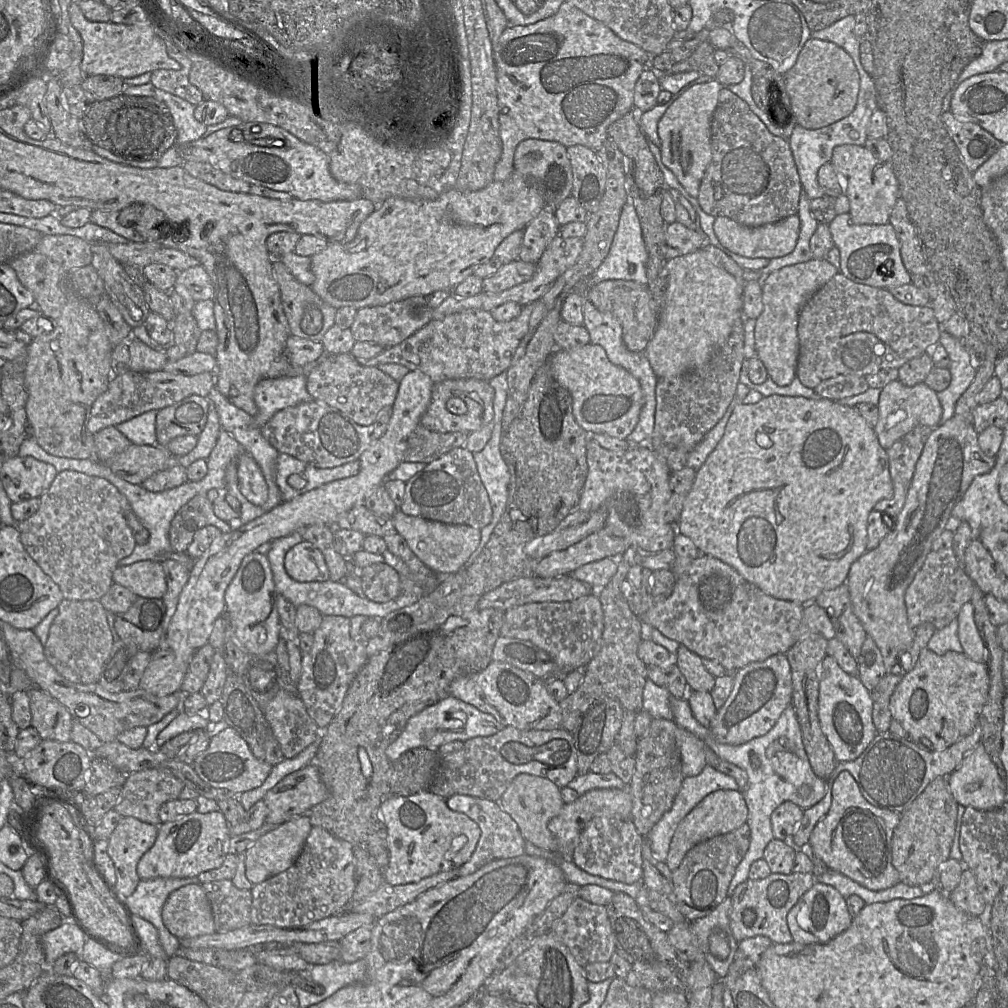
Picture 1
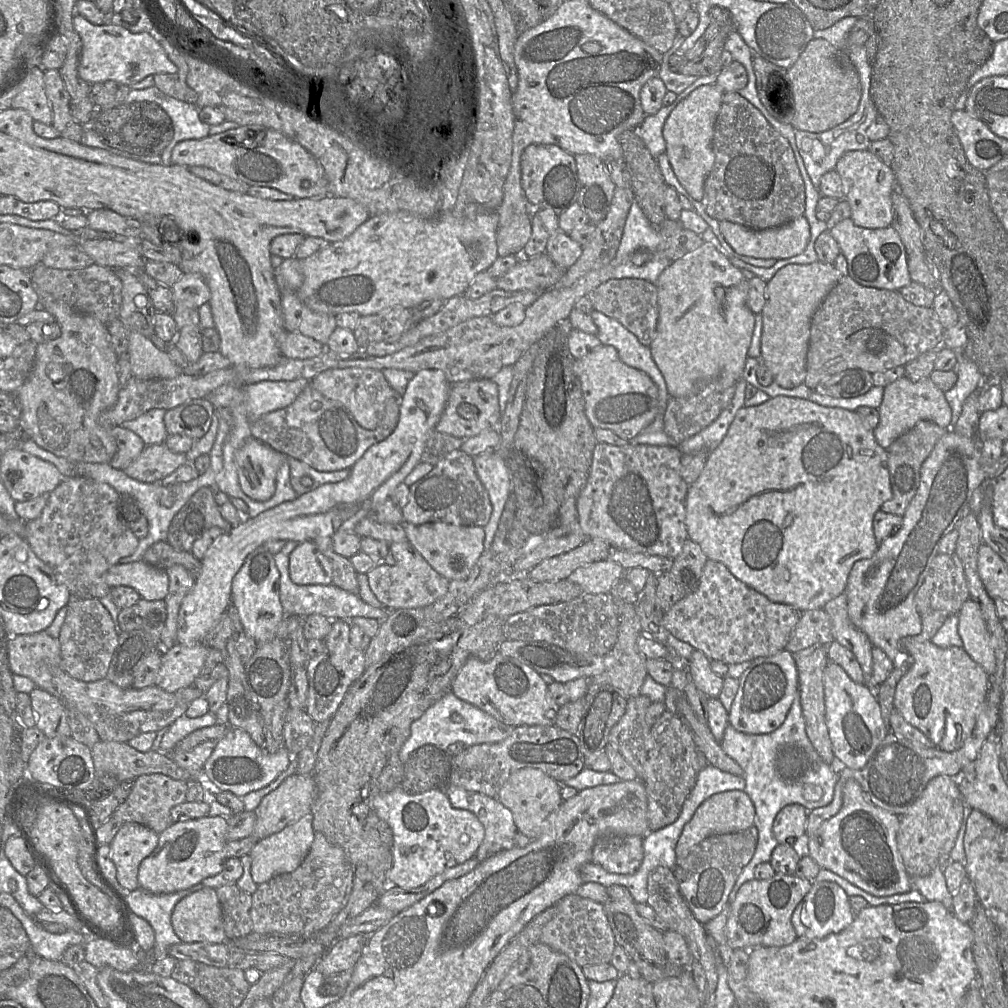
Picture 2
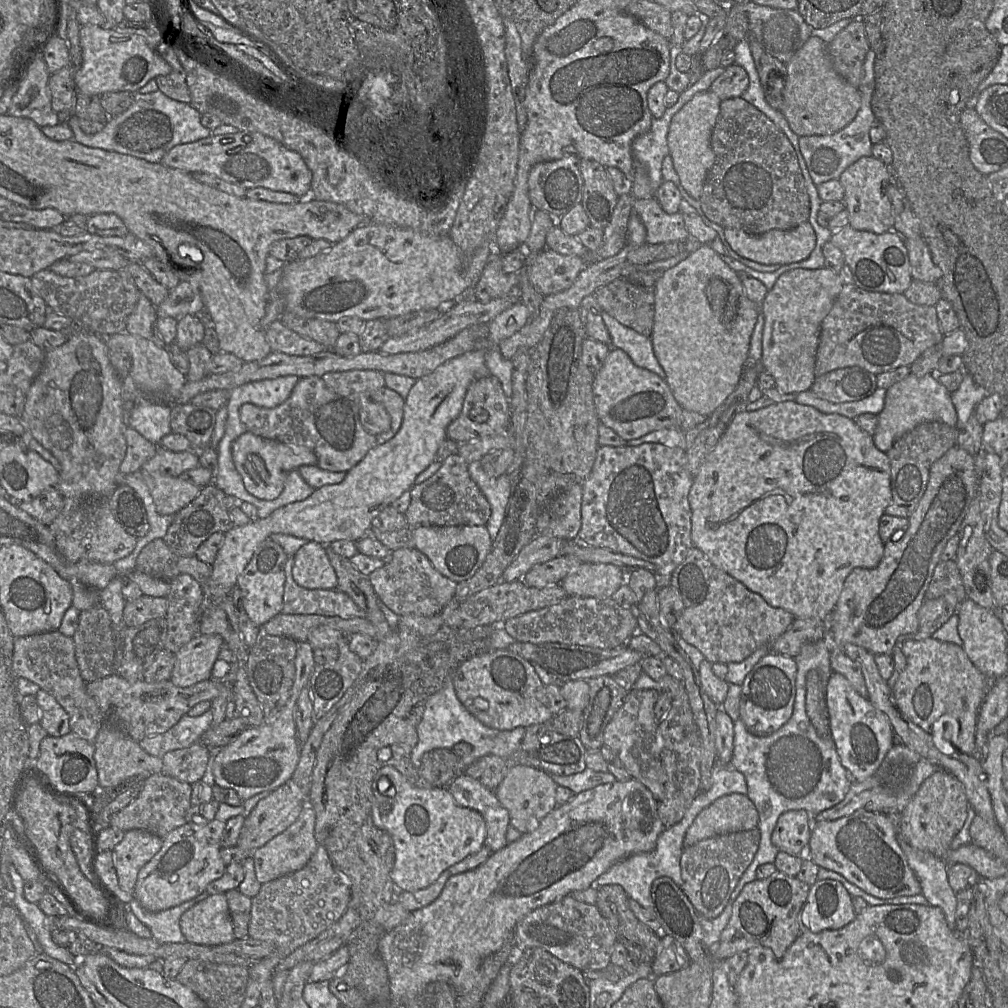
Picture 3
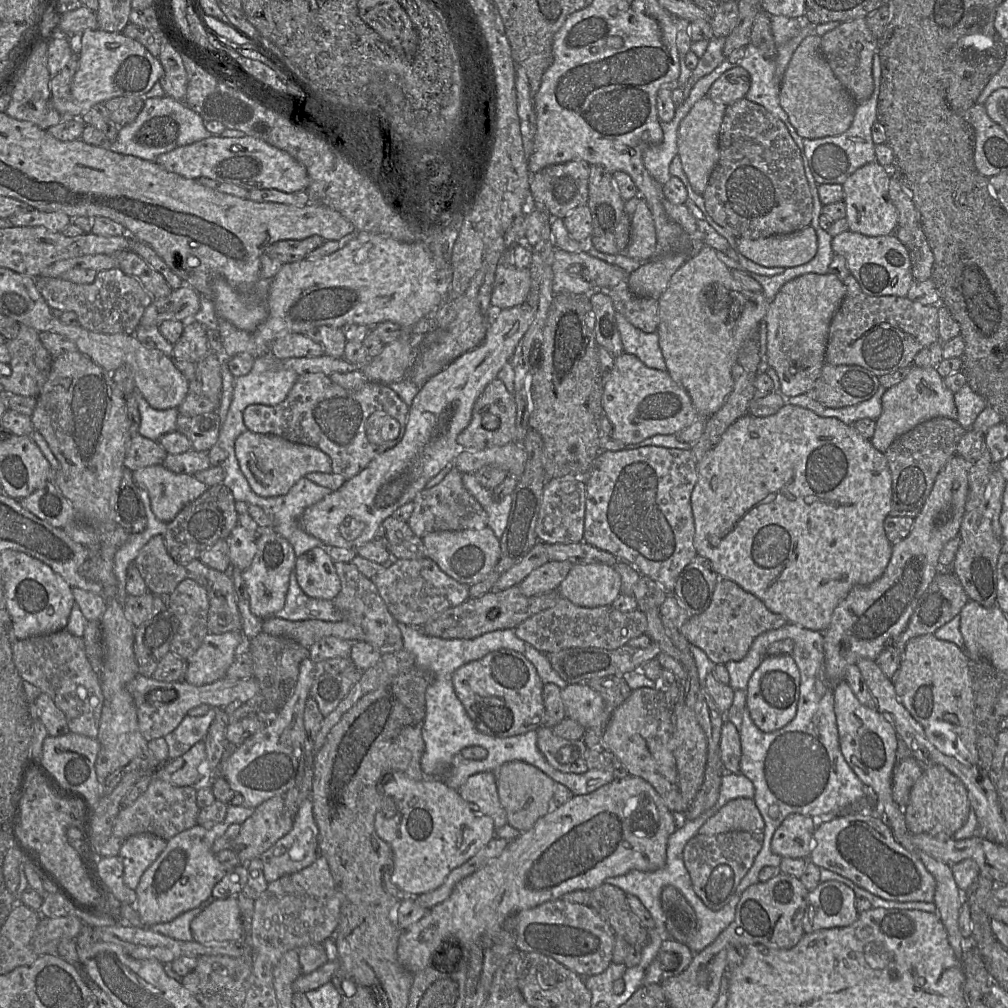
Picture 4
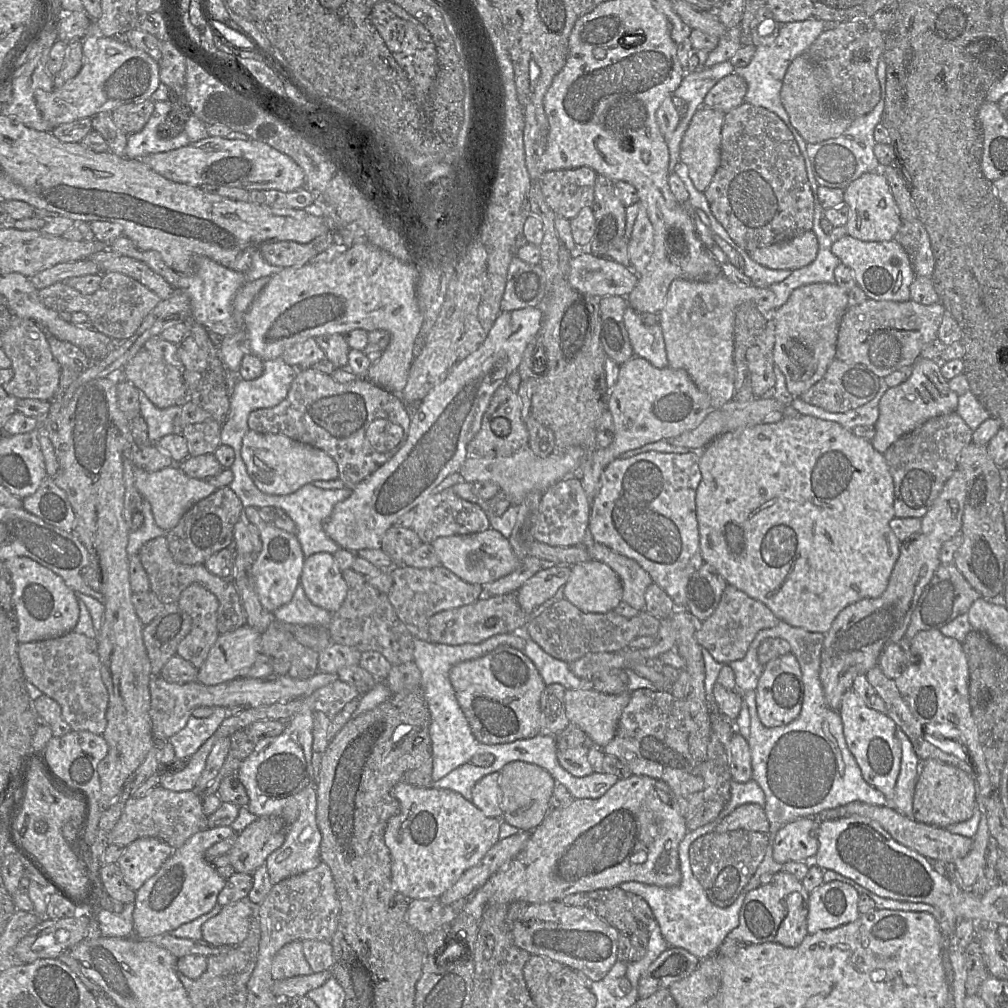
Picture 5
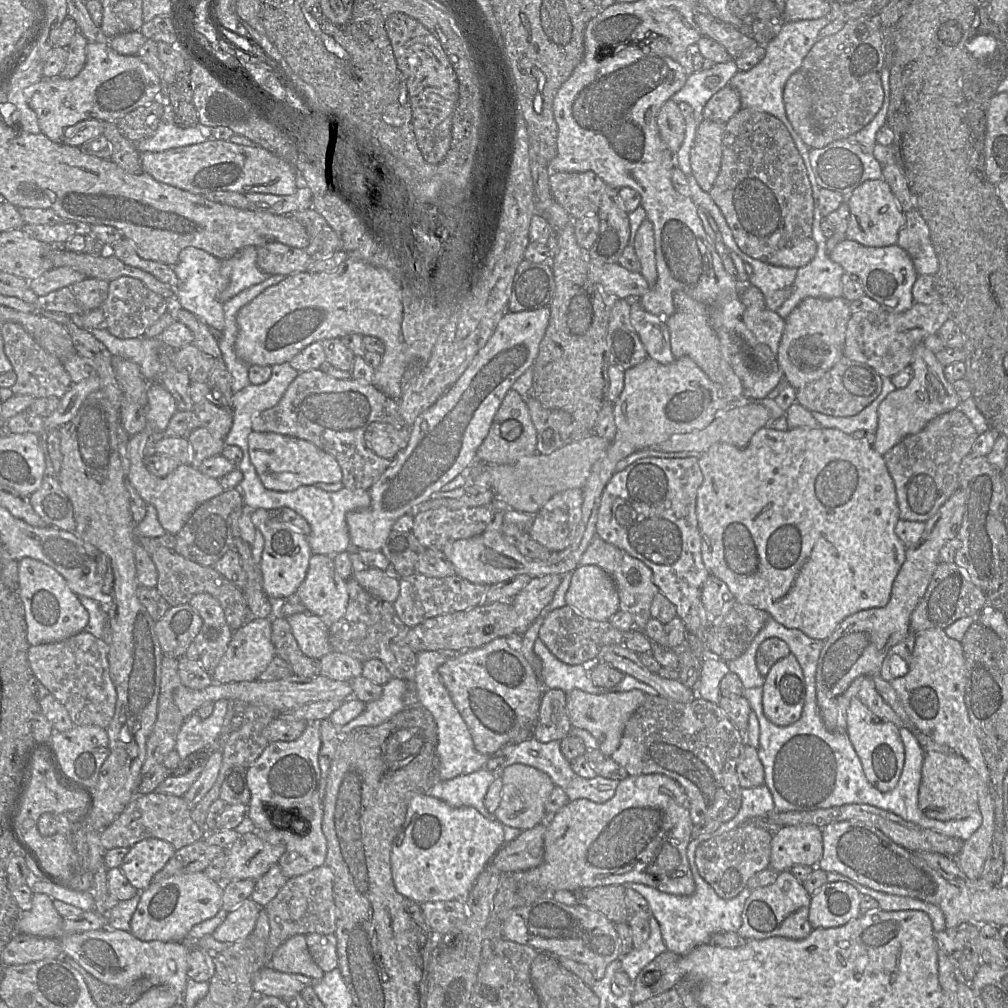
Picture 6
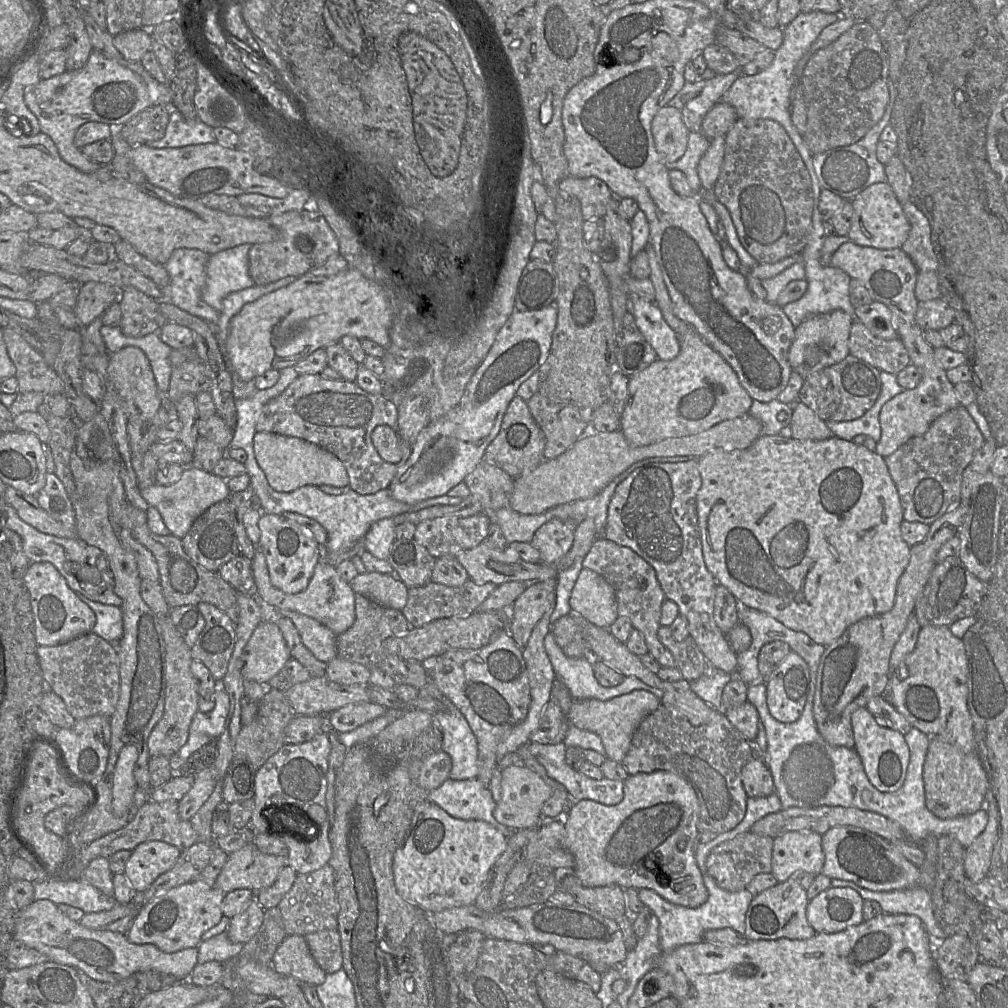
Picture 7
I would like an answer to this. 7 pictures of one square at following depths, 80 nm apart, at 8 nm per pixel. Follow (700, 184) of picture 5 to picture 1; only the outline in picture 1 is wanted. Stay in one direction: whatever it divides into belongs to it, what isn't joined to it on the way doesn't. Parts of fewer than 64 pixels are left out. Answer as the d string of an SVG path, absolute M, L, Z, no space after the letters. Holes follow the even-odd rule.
M717 79L691 86L668 107L658 122L662 162L696 199L712 158L711 122L723 87Z

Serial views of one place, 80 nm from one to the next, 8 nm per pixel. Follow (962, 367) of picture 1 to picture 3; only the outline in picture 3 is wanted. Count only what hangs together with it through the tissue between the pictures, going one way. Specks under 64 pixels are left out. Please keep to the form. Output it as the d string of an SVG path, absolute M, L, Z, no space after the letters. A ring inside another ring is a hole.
M964 373L959 387L950 393L957 414L955 427L958 430L964 428L970 416L975 413L976 406L988 395L988 391L977 385L968 373Z

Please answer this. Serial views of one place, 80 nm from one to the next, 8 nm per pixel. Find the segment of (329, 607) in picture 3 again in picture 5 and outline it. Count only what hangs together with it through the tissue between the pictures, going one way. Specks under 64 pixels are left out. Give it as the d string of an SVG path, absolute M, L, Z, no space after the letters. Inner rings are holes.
M299 584L292 599L274 612L276 621L293 625L327 627L332 614L314 605Z

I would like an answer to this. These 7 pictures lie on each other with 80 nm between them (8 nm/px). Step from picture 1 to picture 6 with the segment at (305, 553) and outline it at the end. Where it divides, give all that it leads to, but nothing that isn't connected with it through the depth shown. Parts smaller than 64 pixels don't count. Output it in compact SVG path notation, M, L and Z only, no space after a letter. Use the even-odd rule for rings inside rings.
M320 554L311 556L306 577L295 592L295 596L307 612L317 615L328 627L345 615L349 601L347 580L337 572L332 556Z

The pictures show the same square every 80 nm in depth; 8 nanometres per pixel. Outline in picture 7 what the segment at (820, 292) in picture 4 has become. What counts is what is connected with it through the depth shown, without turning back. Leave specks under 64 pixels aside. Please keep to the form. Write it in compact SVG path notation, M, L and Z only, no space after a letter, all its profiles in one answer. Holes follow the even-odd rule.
M841 310L810 316L795 328L795 337L788 353L793 372L803 378L841 362L849 355L849 336L853 323L850 315Z

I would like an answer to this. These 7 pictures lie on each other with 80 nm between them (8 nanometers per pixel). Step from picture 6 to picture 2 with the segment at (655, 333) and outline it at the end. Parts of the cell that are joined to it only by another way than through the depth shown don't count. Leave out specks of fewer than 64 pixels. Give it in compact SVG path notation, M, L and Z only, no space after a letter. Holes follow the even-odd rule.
M595 309L590 313L590 316L598 328L596 336L601 343L616 348L623 363L646 373L658 388L658 403L661 411L640 434L662 431L663 410L670 395L664 377L652 358L650 347L641 344L637 337L616 319L608 317Z

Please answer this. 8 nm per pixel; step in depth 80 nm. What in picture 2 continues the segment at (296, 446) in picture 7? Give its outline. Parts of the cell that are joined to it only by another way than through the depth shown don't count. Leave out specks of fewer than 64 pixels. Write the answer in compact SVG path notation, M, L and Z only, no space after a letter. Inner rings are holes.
M254 437L248 439L235 453L242 491L255 501L269 500L276 490L277 472L287 457Z

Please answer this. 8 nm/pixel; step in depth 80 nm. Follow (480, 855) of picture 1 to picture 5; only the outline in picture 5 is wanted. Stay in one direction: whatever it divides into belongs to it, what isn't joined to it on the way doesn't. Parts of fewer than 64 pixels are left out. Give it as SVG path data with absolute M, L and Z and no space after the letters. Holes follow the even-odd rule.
M498 772L484 776L475 784L471 802L486 816L501 819L503 811Z

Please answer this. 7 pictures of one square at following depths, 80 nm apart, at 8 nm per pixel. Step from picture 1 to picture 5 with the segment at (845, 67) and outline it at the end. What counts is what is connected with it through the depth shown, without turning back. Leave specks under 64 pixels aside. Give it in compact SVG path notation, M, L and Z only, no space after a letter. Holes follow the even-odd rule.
M807 54L796 57L788 67L780 91L780 99L791 125L809 144L837 138L852 122L831 107L830 80L824 70L813 63Z

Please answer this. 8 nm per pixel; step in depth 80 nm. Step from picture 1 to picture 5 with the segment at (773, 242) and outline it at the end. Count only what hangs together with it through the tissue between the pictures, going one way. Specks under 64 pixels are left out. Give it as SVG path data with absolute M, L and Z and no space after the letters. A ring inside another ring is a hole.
M807 231L790 240L775 243L763 248L748 252L750 258L758 264L769 269L796 270L809 265L816 258L818 252L818 240L814 232Z

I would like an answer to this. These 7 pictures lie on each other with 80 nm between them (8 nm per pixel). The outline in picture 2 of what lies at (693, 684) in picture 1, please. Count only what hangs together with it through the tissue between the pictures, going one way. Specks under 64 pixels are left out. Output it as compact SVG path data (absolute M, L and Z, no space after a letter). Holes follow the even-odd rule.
M694 649L691 657L685 661L689 679L710 698L718 698L723 688L723 678L710 668L710 660L699 650Z

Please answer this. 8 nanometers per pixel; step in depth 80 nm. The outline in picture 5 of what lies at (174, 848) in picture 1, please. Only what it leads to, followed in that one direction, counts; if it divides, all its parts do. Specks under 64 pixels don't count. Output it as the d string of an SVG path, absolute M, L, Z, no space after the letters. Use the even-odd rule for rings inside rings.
M230 826L205 829L194 834L183 846L173 851L159 871L136 891L135 910L133 912L135 938L148 938L159 934L170 934L181 925L197 919L215 907L218 895L226 884L226 879L216 872L211 863L205 860L204 855L209 847L227 839L233 833L234 830Z

